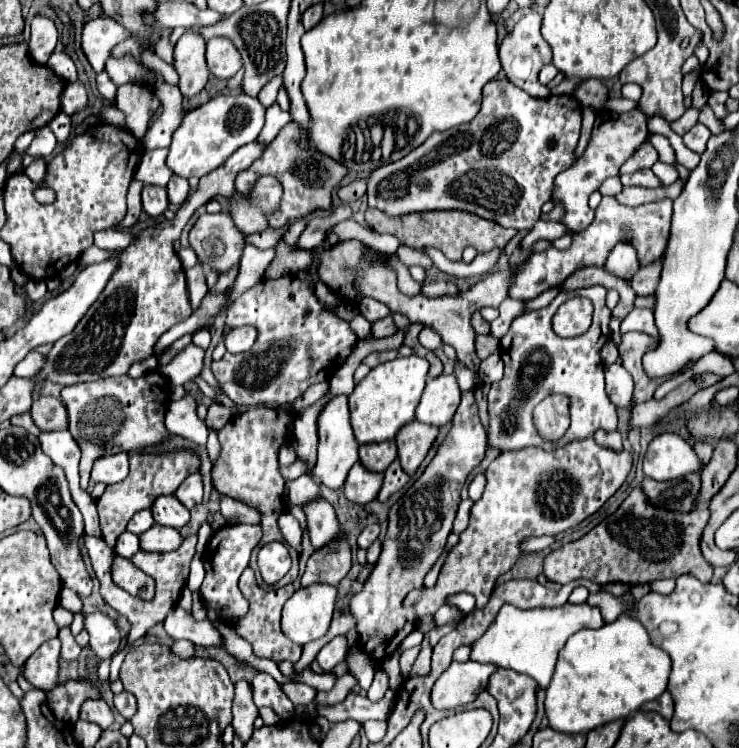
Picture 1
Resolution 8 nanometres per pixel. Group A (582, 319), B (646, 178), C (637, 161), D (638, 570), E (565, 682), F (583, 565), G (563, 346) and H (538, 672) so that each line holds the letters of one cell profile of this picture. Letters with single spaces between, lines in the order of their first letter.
A
B
C
D F
E
G
H

